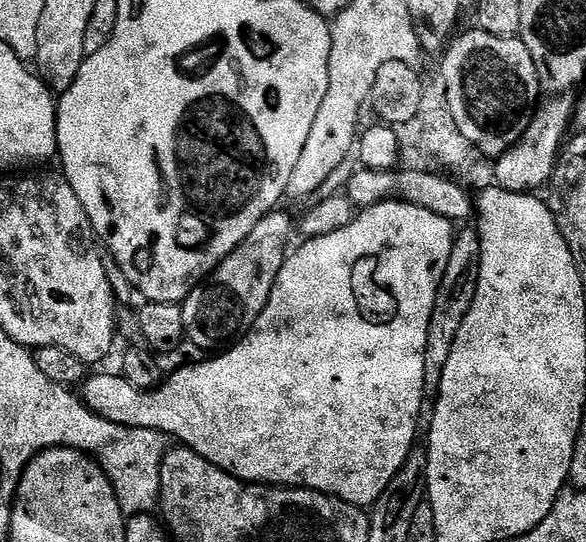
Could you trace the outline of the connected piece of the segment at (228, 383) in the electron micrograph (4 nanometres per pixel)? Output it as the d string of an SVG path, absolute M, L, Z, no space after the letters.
M388 201L370 207L368 211L359 211L351 223L345 225L345 229L300 242L300 247L288 254L261 317L257 317L248 335L244 335L230 349L204 358L207 359L204 363L183 367L172 375L170 372L154 391L142 391L129 385L129 381L119 373L92 374L81 384L83 404L97 417L122 427L153 429L160 431L164 437L176 435L179 438L176 440L182 446L197 452L205 457L205 461L244 483L319 491L345 503L353 503L360 509L370 508L381 497L381 493L385 493L393 477L397 477L416 446L415 430L419 427L419 414L423 411L425 398L425 341L429 337L429 317L433 317L433 301L437 301L437 289L441 285L441 277L445 277L445 265L449 265L449 253L453 249L456 234L456 228L445 217L437 217L437 213L429 213L429 209L421 209L417 205Z

